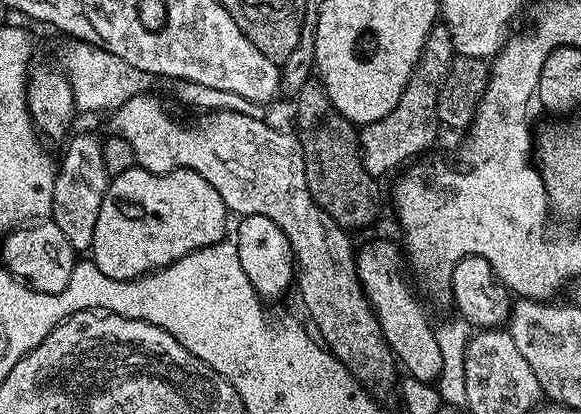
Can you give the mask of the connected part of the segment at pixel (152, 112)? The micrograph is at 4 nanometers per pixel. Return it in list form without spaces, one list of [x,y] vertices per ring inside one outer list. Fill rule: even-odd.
[[[148,94],[130,98],[122,106],[118,106],[107,117],[108,132],[113,136],[126,138],[134,149],[137,165],[154,174],[173,172],[175,168],[194,170],[222,194],[222,202],[228,207],[229,213],[237,217],[261,216],[270,218],[292,247],[292,258],[296,262],[295,287],[300,287],[300,300],[312,319],[311,327],[318,333],[329,352],[338,357],[346,367],[355,374],[357,380],[365,385],[388,384],[392,375],[398,370],[397,361],[393,357],[390,346],[383,338],[378,318],[372,306],[364,296],[363,286],[356,276],[356,252],[347,231],[336,224],[316,204],[307,188],[306,166],[303,162],[302,146],[291,131],[279,132],[271,128],[268,120],[246,118],[246,114],[233,112],[208,112],[205,115],[204,128],[196,124],[179,124],[158,101]]]

